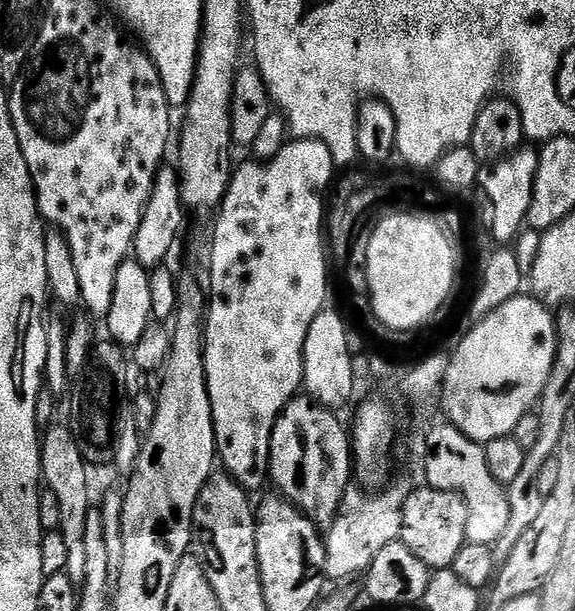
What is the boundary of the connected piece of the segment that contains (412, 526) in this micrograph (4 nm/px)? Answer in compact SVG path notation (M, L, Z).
M427 486L417 488L404 502L403 523L399 542L407 545L423 565L433 571L452 568L459 549L463 549L465 538L465 502L456 491L444 491Z

